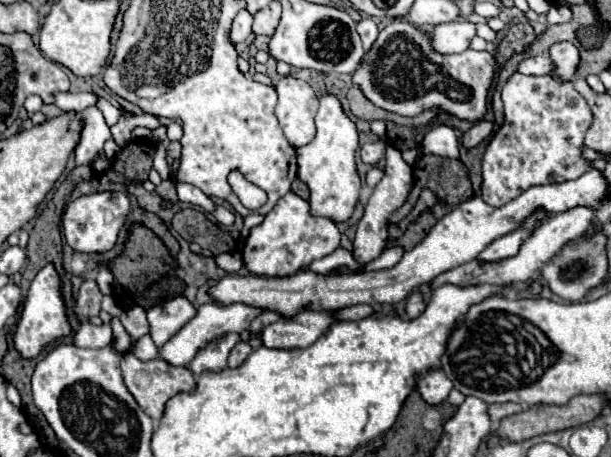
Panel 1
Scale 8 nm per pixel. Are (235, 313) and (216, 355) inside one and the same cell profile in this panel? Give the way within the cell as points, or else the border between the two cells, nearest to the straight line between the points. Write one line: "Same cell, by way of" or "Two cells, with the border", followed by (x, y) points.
Two cells, with the border (188, 367), (191, 360), (207, 344), (213, 342), (214, 339), (230, 333), (240, 334)

